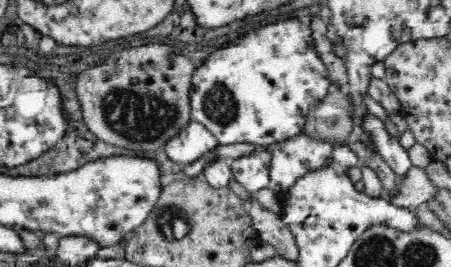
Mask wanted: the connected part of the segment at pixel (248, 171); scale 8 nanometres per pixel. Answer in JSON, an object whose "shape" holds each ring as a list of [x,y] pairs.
{"shape":[[[259,147],[248,155],[229,161],[232,178],[244,189],[255,193],[269,186],[271,154],[267,148]]]}

